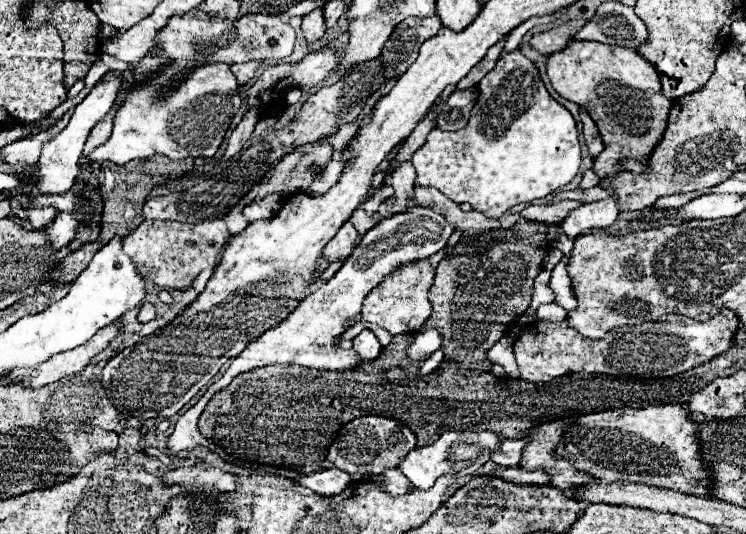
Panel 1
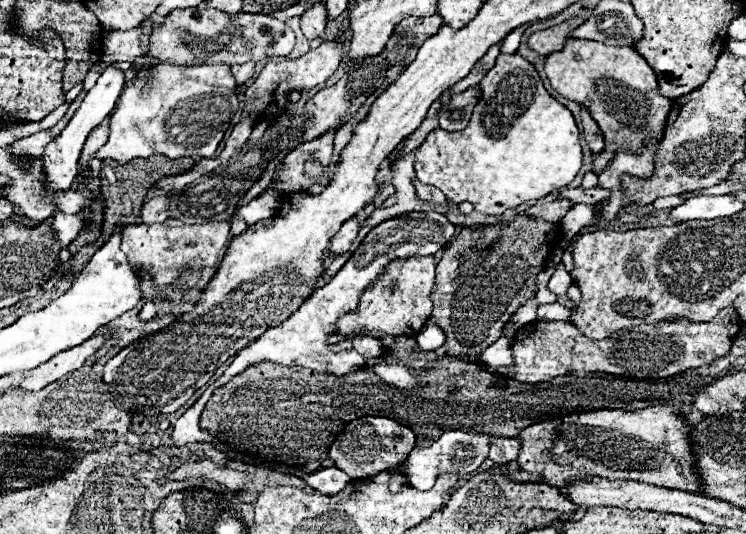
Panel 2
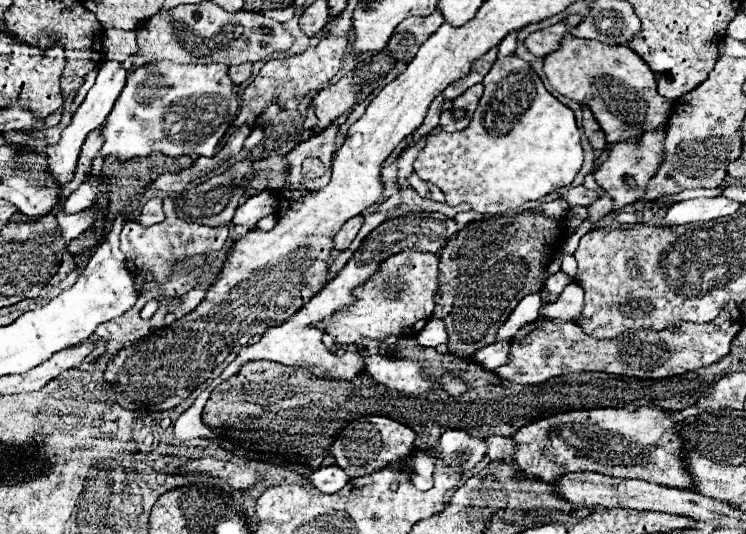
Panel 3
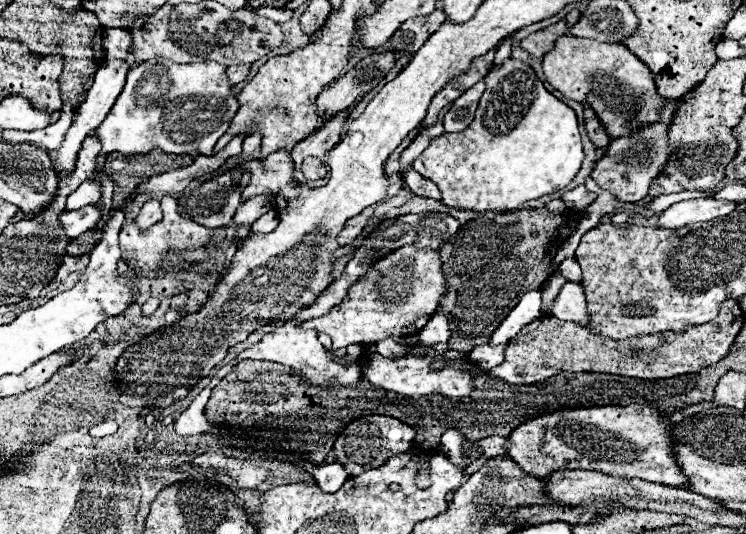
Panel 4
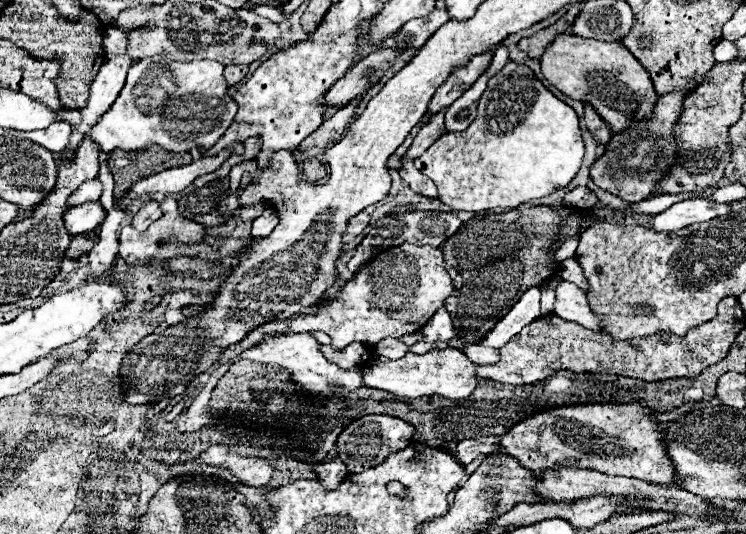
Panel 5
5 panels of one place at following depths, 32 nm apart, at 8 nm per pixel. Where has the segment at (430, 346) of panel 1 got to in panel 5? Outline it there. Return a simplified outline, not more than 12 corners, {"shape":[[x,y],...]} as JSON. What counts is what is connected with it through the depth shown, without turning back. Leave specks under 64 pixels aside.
{"shape":[[444,308],[420,332],[428,344],[458,336]]}

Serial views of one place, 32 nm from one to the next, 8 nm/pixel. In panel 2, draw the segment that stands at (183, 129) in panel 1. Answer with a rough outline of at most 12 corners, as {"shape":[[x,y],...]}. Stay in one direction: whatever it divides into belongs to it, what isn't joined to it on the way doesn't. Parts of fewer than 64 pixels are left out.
{"shape":[[226,64],[136,72],[98,160],[212,158],[240,108]]}

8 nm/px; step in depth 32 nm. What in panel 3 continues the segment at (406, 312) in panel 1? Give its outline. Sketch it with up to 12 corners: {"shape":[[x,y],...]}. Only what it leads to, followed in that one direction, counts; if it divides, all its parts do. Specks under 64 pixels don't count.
{"shape":[[436,254],[390,256],[320,328],[336,344],[416,336]]}

